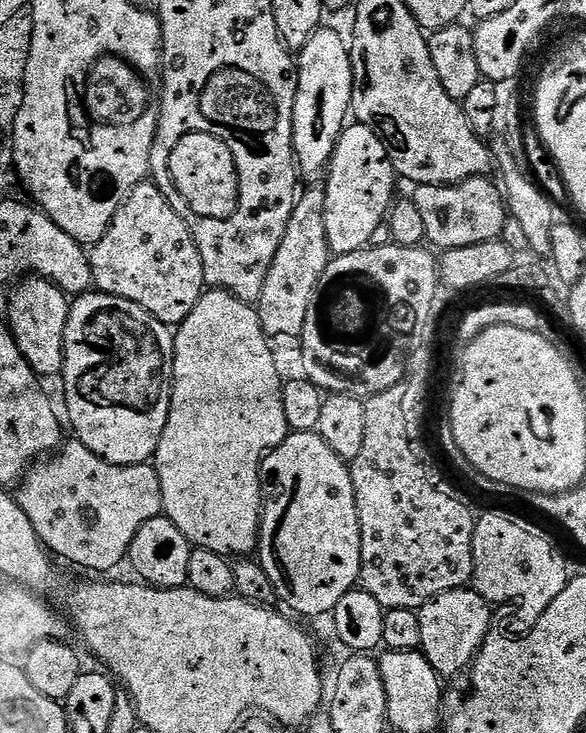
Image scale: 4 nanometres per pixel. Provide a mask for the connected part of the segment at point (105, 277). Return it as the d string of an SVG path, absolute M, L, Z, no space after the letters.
M151 182L139 184L126 198L118 214L112 219L106 234L98 241L90 252L92 261L92 283L99 291L111 296L121 296L146 310L158 322L169 326L178 326L194 310L206 291L204 282L204 266L198 254L198 246L182 218L174 214L174 206L162 198L162 190Z

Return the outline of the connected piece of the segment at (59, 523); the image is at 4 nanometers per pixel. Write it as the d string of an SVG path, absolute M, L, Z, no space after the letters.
M75 438L61 443L55 452L35 461L24 473L16 490L14 499L26 518L30 518L40 543L53 557L61 556L62 559L85 568L88 571L85 573L88 574L104 574L100 572L108 572L120 563L123 565L128 559L134 534L138 534L138 530L146 526L150 518L161 515L164 510L162 482L158 480L156 469L151 463L111 464Z

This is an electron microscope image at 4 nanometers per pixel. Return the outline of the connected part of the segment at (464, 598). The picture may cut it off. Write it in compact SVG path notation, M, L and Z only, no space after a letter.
M468 586L438 594L438 598L426 602L419 609L422 622L422 646L419 651L424 653L440 677L456 676L471 669L484 640L493 631L492 612L493 605Z

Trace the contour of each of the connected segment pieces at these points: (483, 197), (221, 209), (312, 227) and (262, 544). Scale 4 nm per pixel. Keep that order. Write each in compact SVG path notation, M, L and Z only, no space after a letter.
M472 176L460 184L422 184L415 192L414 199L426 225L426 240L429 245L437 244L432 246L447 250L501 239L506 200L501 189L497 185L495 188L488 178Z
M201 132L184 135L171 151L168 169L179 192L200 217L225 220L235 214L240 200L237 166L230 148L221 139Z
M308 186L299 193L294 210L290 214L290 222L286 226L286 234L278 254L268 271L266 286L258 301L260 325L269 338L276 336L296 336L303 333L306 326L306 310L310 310L310 302L314 298L314 290L318 290L318 282L326 270L330 253L326 242L326 194L323 187Z
M289 431L288 437L260 463L260 495L258 559L266 578L270 578L273 593L285 609L293 608L300 616L327 617L360 579L362 534L351 467L330 450L319 431Z

